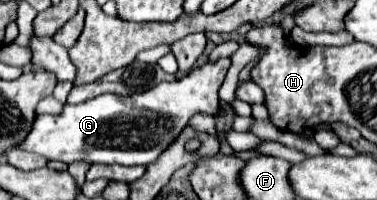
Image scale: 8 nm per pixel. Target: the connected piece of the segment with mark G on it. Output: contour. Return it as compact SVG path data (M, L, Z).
M222 58L218 62L206 62L202 68L192 70L188 76L182 76L176 82L162 82L146 92L140 92L136 96L98 96L94 100L76 104L76 106L64 106L62 114L36 114L32 130L28 136L16 144L18 150L36 152L48 160L60 160L64 164L72 162L86 162L86 164L120 164L120 166L148 166L152 164L160 152L182 132L182 128L188 124L190 116L194 112L208 112L214 114L218 108L218 90L224 82L224 76L230 68L230 58Z

